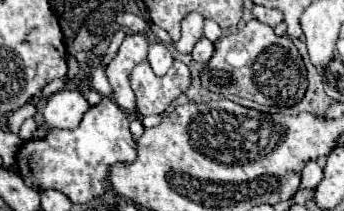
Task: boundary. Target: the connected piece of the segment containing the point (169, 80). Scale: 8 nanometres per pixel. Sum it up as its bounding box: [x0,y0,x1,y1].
[129,60,191,116]

